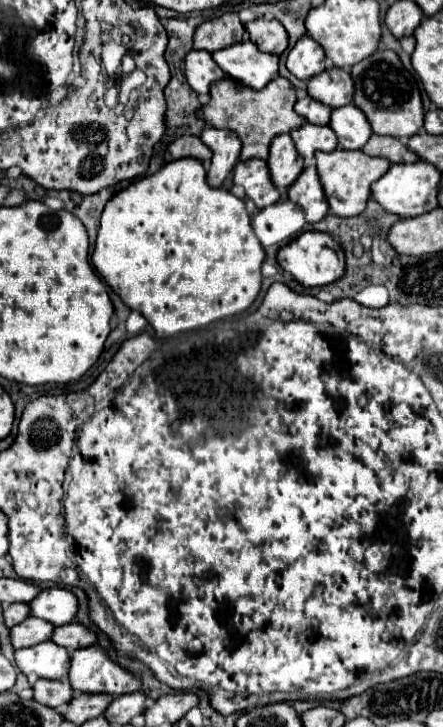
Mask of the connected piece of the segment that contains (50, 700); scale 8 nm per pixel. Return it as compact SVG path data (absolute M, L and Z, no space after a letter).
M38 679L32 687L34 691L34 701L42 703L46 707L60 707L66 705L72 697L72 687L66 679L60 681L46 681L46 679Z

